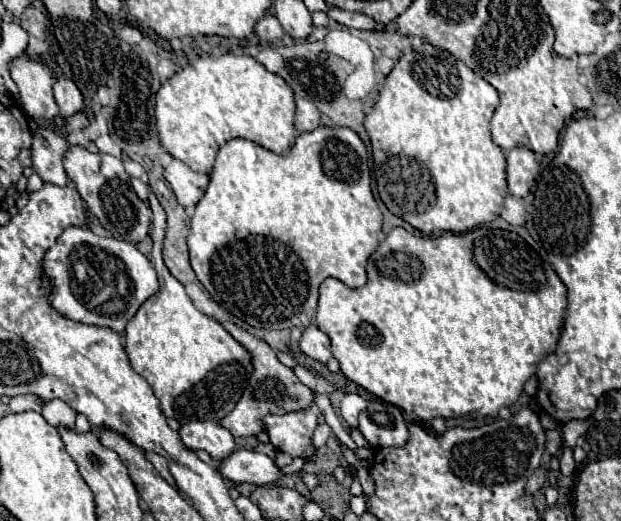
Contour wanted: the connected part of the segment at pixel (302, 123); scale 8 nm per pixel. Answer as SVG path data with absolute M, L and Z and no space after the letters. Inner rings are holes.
M296 100L294 126L298 132L308 132L320 126L320 110L308 100Z

